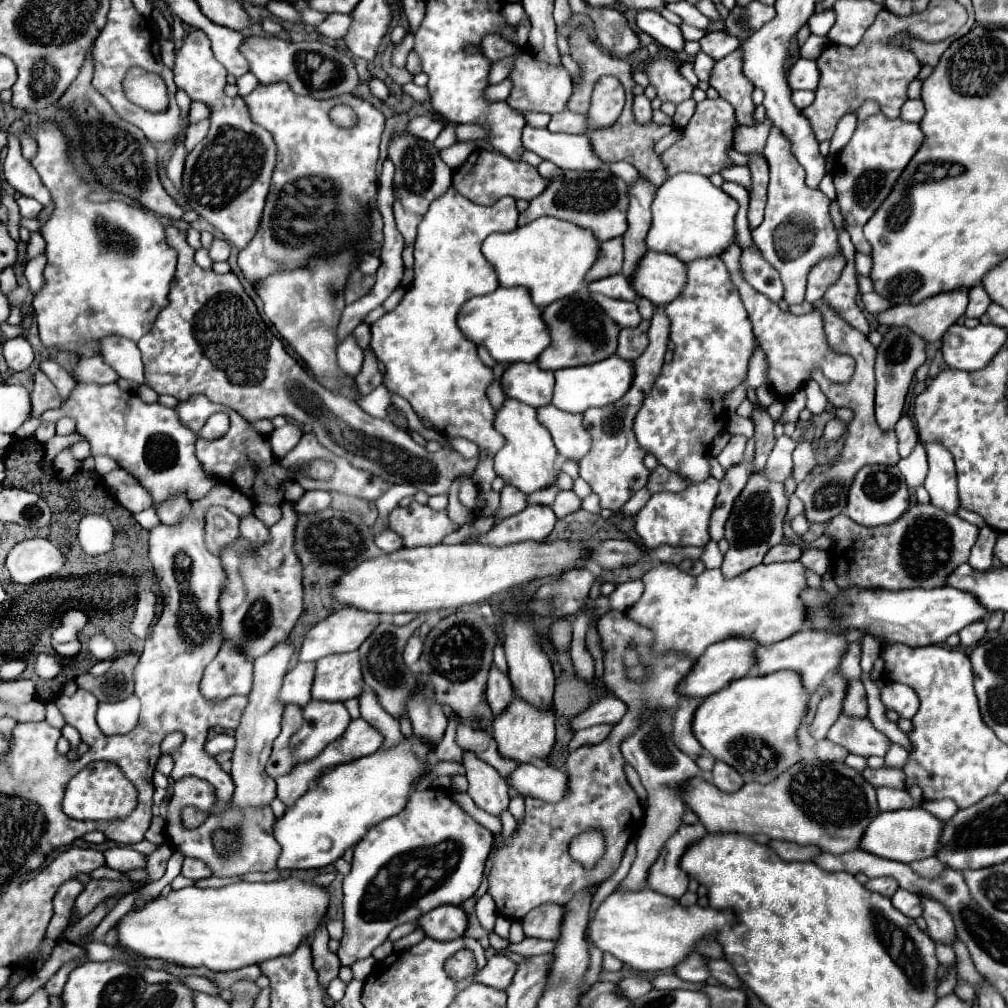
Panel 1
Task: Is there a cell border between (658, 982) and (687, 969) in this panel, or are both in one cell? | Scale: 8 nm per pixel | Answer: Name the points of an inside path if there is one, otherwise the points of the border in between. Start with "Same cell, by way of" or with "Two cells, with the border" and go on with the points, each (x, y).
Two cells, with the border (672, 971), (675, 975), (677, 975), (677, 977), (683, 979), (683, 981), (690, 981), (693, 983), (705, 982)

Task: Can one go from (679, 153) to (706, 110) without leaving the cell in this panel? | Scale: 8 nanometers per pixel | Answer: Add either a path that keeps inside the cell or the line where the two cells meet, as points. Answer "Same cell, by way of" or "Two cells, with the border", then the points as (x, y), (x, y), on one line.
Same cell, by way of (697, 135)

